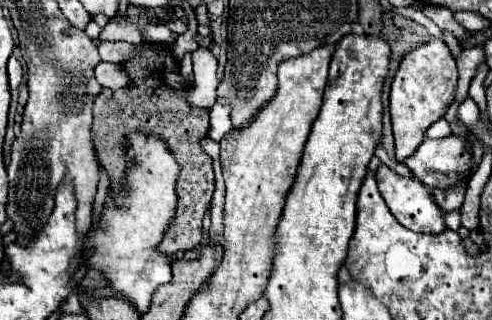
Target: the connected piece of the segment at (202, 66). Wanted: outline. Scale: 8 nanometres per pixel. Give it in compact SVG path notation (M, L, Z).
M198 48L192 52L192 62L194 62L194 84L188 92L188 100L190 104L206 108L210 112L216 102L218 88L216 56L208 48Z

